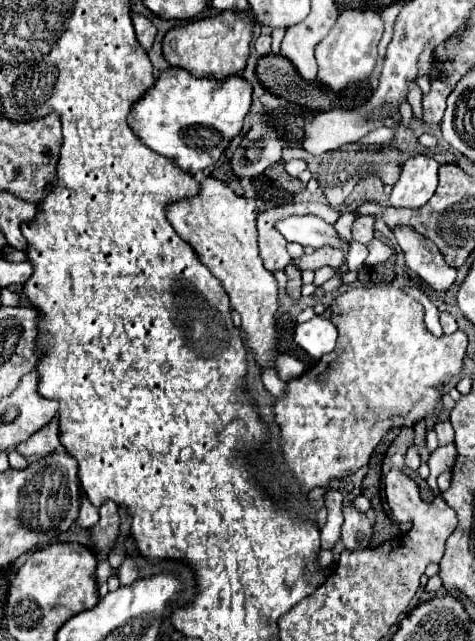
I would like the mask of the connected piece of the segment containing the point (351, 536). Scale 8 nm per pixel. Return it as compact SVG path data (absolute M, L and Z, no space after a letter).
M343 504L343 530L341 530L341 542L347 550L365 550L369 546L369 540L373 536L373 526L369 518L355 510L353 504Z

